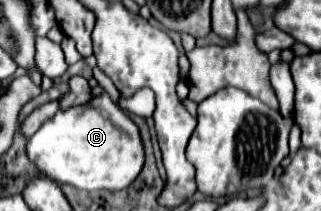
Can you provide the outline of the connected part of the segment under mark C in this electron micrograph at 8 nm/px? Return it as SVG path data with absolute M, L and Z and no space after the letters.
M106 91L86 105L58 109L56 115L46 119L28 139L26 153L46 177L84 191L124 189L136 179L144 165L144 147L136 123Z

